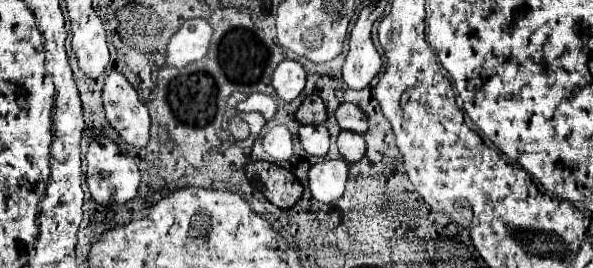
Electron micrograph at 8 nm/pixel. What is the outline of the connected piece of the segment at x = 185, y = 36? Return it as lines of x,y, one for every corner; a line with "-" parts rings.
206,19
184,21
182,27
172,35
166,47
166,63
170,67
186,67
208,53
212,27

